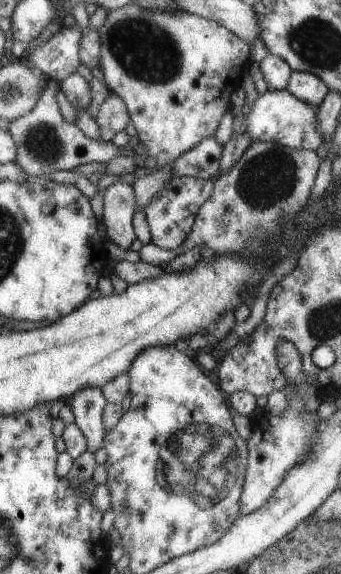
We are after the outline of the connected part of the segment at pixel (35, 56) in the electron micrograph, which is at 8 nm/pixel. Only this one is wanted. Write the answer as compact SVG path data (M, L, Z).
M62 25L48 40L36 44L21 61L33 66L38 74L44 73L46 77L50 76L50 79L62 81L82 65L78 56L83 36L81 31Z

